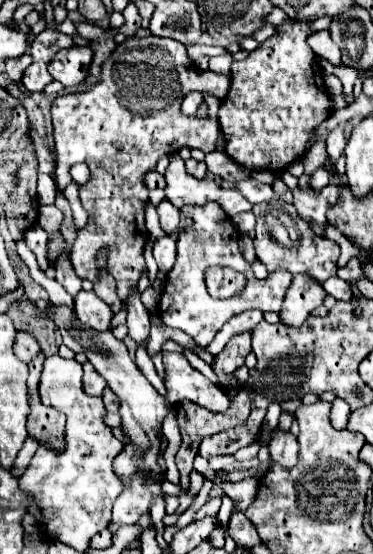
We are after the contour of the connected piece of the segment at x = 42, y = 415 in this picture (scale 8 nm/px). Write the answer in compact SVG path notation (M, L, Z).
M38 354L28 366L30 366L30 376L28 376L28 400L32 406L32 412L28 416L28 434L46 446L52 446L52 450L60 450L64 446L64 424L66 418L64 414L56 412L42 412L42 402L38 396L38 378L42 372L42 362L44 354Z

